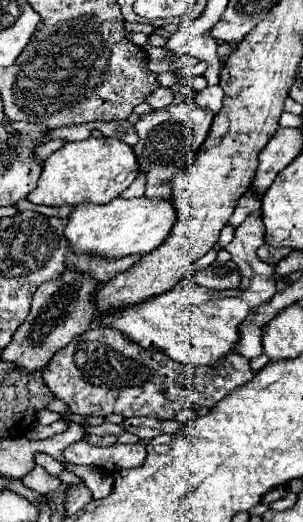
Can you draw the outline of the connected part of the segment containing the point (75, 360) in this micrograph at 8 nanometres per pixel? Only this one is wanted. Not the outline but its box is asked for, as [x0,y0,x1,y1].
[42,329,254,419]

